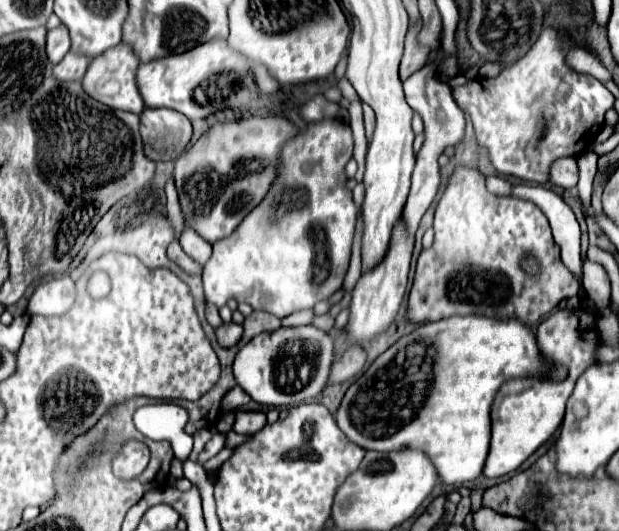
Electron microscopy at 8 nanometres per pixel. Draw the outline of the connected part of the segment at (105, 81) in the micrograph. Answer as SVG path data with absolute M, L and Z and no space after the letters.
M119 43L89 63L87 73L83 77L83 89L93 99L97 99L99 103L103 103L107 107L123 109L123 111L131 111L131 113L141 113L145 109L145 103L143 103L141 93L137 89L137 79L135 79L137 69L139 69L139 59L135 57L135 51L127 43Z

